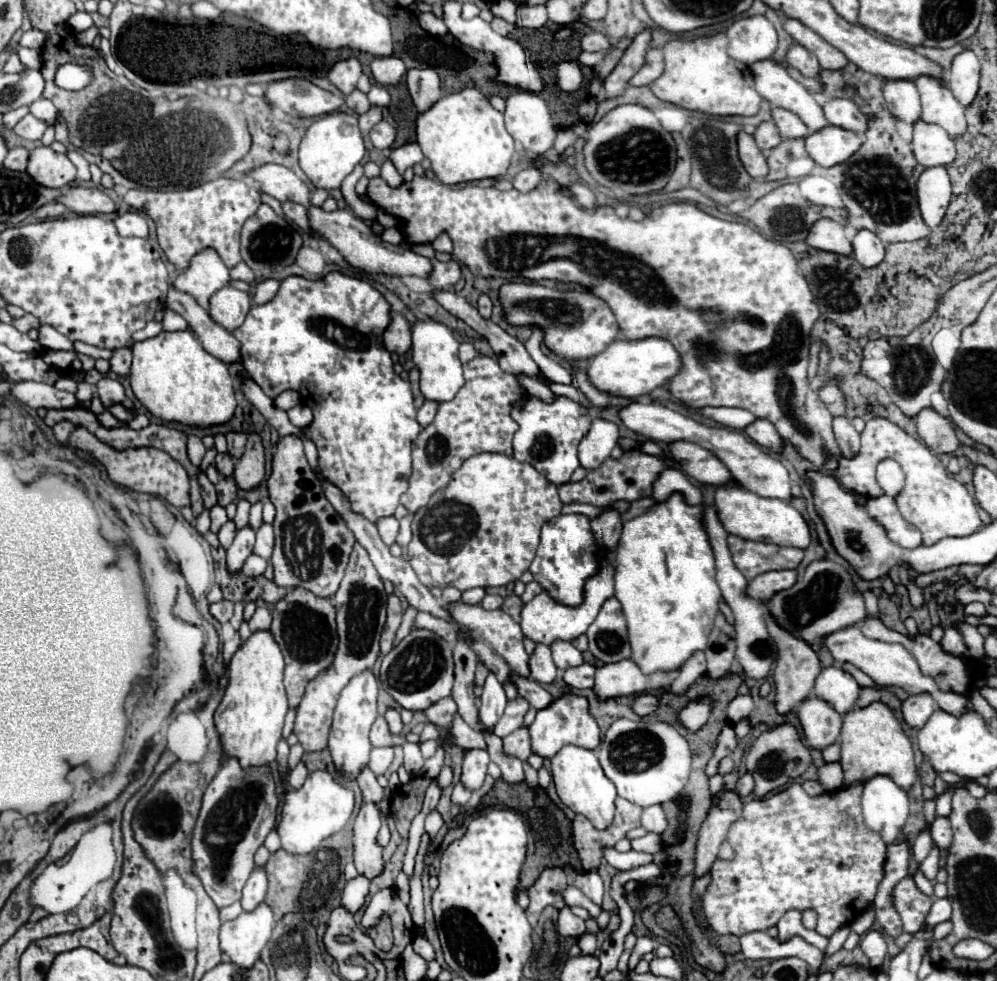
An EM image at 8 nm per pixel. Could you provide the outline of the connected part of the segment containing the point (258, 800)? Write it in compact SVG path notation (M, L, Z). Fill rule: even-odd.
M228 758L218 770L218 774L212 778L212 782L208 784L202 798L200 816L196 820L192 834L192 872L200 878L206 894L212 898L212 902L218 908L230 906L240 900L242 888L254 868L254 852L264 844L264 838L274 828L276 806L278 806L276 784L268 766L242 770L236 758Z

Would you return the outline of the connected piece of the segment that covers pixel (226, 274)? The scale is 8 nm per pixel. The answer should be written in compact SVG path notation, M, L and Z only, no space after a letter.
M208 248L192 258L190 266L174 280L172 286L190 294L204 310L208 310L208 298L230 282L230 270L224 266L220 256Z

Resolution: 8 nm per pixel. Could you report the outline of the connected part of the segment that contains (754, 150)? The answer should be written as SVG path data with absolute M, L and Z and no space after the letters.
M746 132L738 134L738 156L740 156L740 162L744 164L746 172L752 178L764 178L768 174L768 164L766 164L764 154L756 146L754 138Z

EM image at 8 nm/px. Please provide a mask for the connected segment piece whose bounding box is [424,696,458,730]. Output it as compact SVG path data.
M450 696L444 698L444 700L440 700L438 704L432 704L432 708L424 710L424 714L428 716L428 720L432 724L436 724L440 728L446 728L446 730L452 726L452 720L454 720L456 712L458 712L456 710L456 702Z

